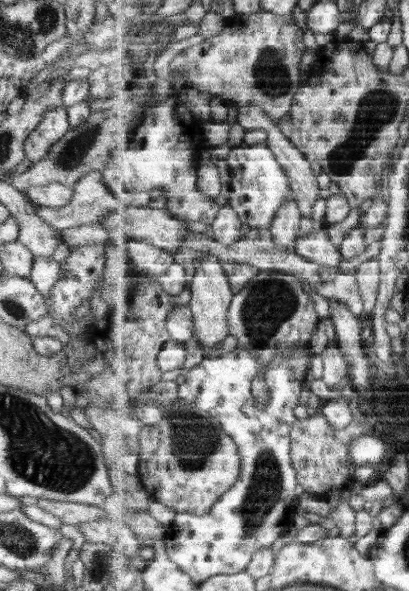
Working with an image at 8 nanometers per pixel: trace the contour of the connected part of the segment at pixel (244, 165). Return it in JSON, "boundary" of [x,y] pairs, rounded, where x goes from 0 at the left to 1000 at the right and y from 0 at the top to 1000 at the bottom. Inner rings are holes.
{"boundary":[[[650,240],[599,244],[567,250],[555,272],[567,293],[562,345],[584,359],[594,376],[616,386],[663,387],[707,332],[724,332],[716,306],[677,261]]]}

